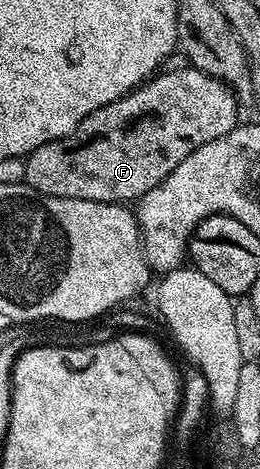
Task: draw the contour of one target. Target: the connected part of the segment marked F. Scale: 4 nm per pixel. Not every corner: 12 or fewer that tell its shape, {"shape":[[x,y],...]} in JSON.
{"shape":[[167,68],[25,158],[49,197],[138,202],[240,124]]}

